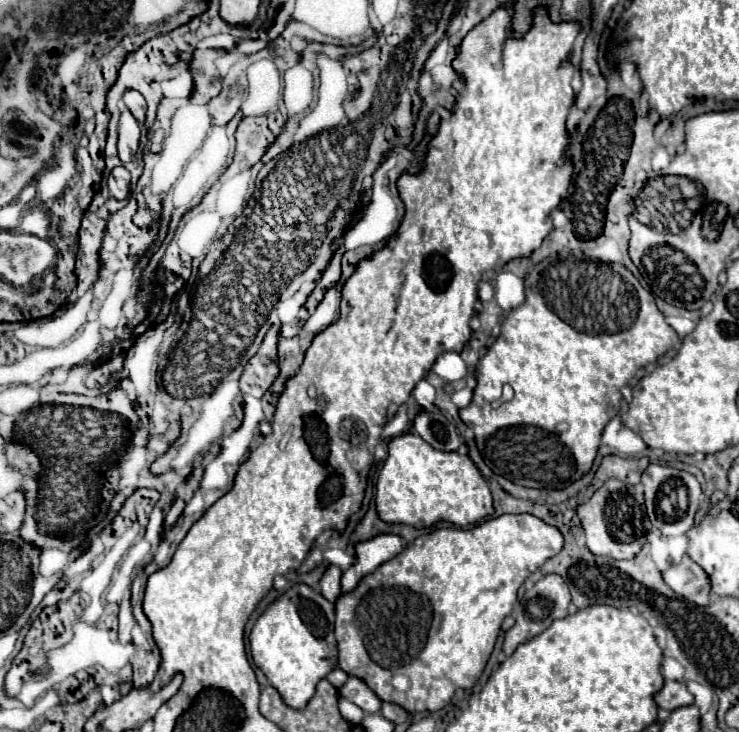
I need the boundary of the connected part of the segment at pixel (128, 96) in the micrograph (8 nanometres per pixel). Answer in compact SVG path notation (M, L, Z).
M125 91L123 103L131 111L131 115L137 119L137 123L143 125L145 123L145 113L147 113L147 103L145 103L143 95L139 95L137 91Z

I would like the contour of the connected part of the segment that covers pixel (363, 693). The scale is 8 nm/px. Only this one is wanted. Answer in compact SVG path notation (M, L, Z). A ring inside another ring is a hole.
M349 677L341 689L341 695L351 703L359 705L363 713L379 713L381 709L381 699L365 683L359 683L359 679Z

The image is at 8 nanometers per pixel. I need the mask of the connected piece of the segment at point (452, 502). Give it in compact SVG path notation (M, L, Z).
M417 433L391 439L389 457L377 481L377 513L385 523L403 523L415 529L433 527L439 521L453 525L475 525L495 513L489 483L467 455L437 451Z

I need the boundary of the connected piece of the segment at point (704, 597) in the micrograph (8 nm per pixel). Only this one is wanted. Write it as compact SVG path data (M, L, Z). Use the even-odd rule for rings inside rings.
M687 555L683 557L681 563L669 567L663 573L663 579L683 599L695 605L709 605L709 595L711 595L709 575Z

